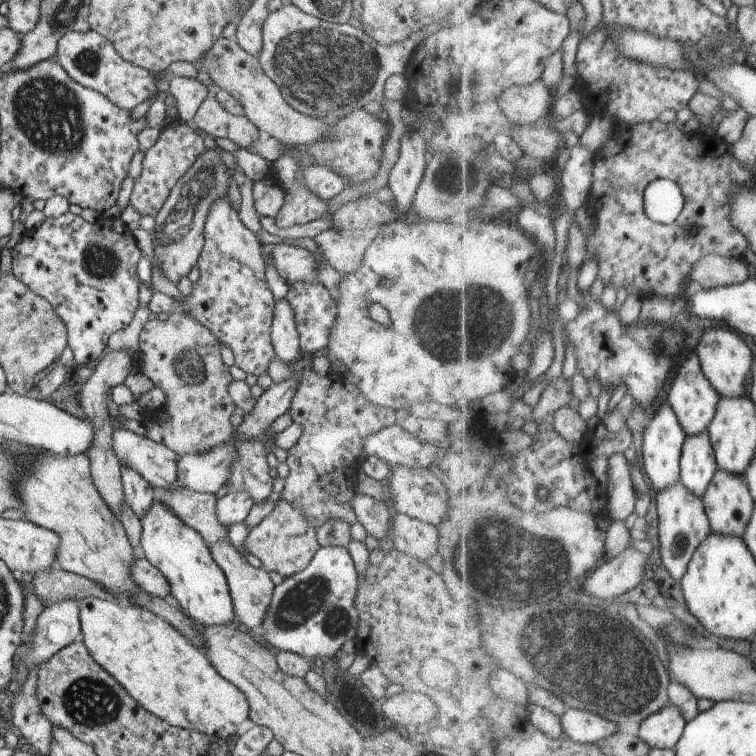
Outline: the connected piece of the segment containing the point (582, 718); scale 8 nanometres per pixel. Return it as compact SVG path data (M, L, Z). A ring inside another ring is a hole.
M568 707L561 717L564 734L578 743L596 743L617 734L621 728L599 713Z

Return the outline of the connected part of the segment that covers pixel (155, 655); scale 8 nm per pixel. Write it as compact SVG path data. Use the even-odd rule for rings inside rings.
M85 597L79 601L79 638L93 662L112 676L125 692L147 712L175 728L205 734L209 738L235 737L237 726L248 718L249 706L243 692L225 680L209 662L206 653L193 646L175 628L156 614L115 599Z

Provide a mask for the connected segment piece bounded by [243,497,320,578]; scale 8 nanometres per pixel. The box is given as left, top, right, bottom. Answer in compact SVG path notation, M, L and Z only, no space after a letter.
M276 497L275 508L248 532L243 546L261 561L268 572L274 570L283 578L293 576L303 570L320 547L313 526L309 526L309 522L303 518L299 510L291 508L279 497Z

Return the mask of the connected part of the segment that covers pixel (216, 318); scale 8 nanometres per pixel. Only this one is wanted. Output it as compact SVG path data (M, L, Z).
M219 196L209 206L203 225L203 240L195 264L199 278L192 283L191 292L182 296L179 302L173 302L163 293L152 291L146 306L155 314L180 309L231 350L237 368L246 375L261 376L267 372L268 363L276 358L270 341L274 302L264 276L261 244L255 234L243 226L227 196Z

